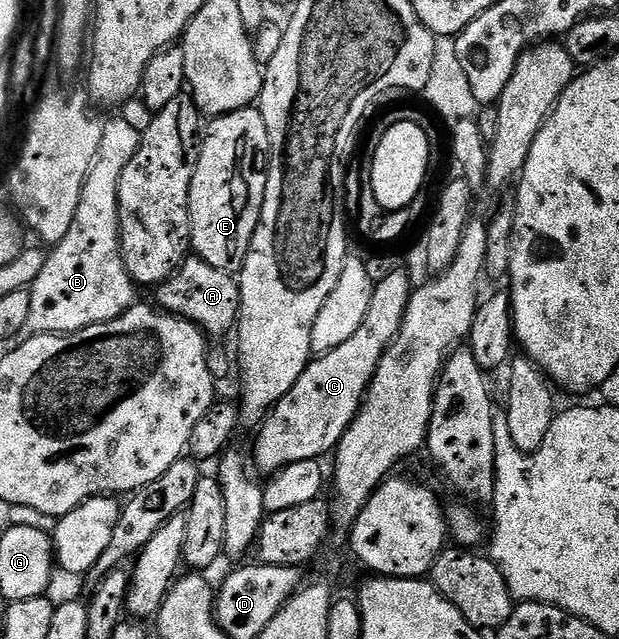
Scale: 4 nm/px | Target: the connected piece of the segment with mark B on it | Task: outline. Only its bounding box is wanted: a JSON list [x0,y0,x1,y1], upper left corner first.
[20,117,142,338]

